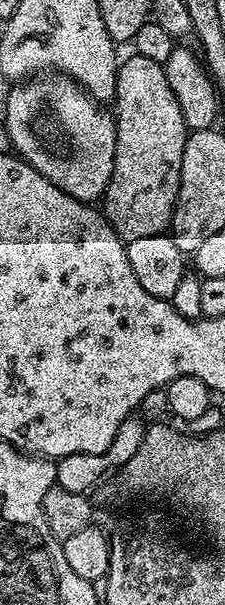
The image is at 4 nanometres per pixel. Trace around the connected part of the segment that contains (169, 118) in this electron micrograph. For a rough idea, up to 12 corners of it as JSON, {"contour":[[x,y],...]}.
{"contour":[[118,66],[105,218],[123,242],[174,217],[188,135],[165,67]]}

